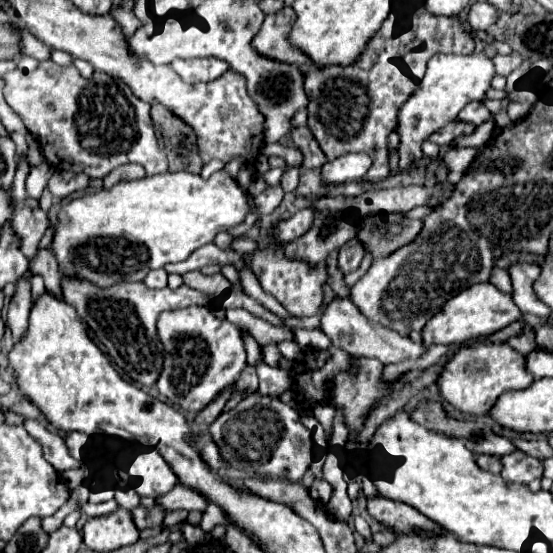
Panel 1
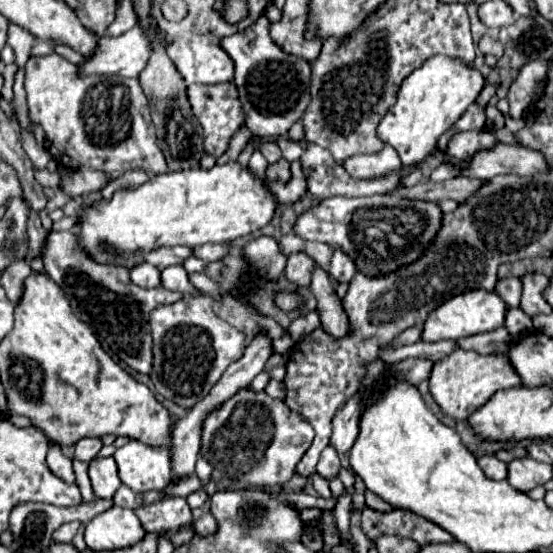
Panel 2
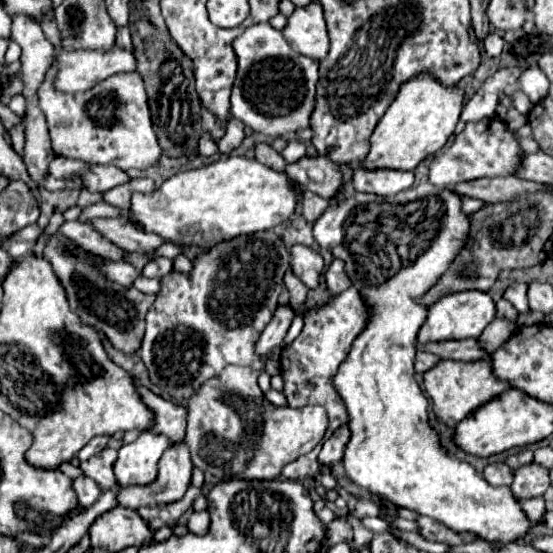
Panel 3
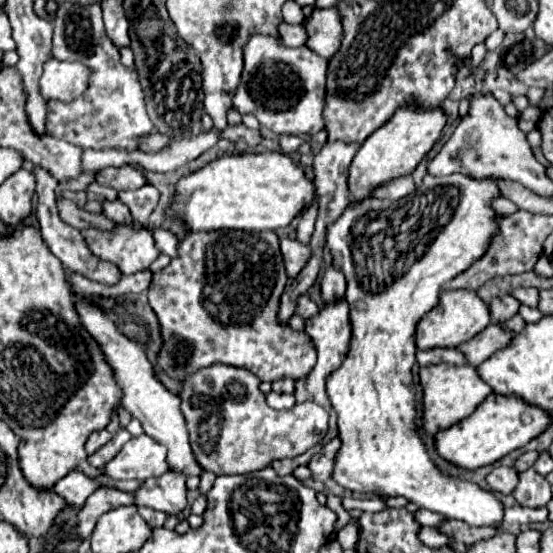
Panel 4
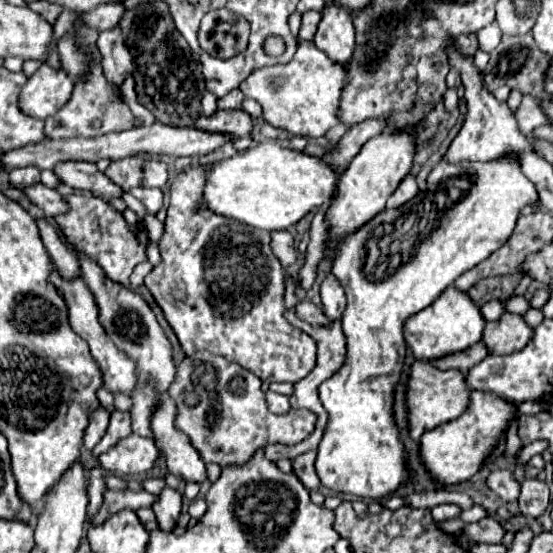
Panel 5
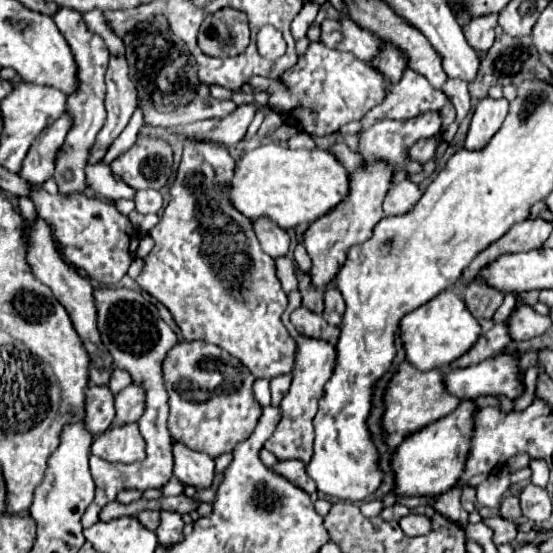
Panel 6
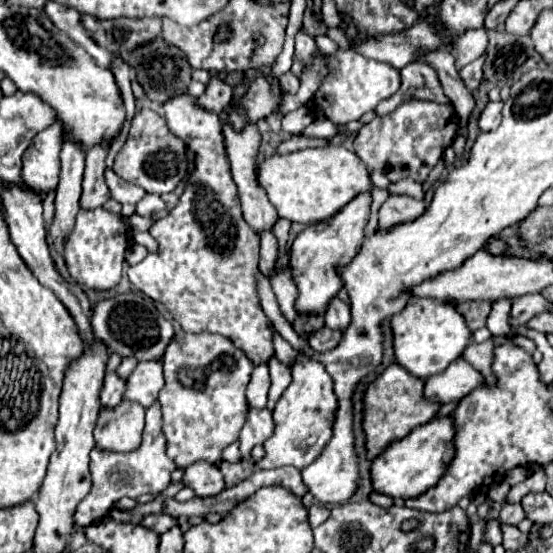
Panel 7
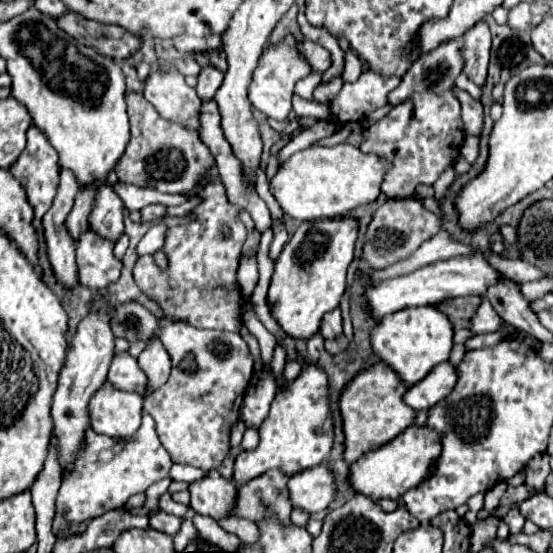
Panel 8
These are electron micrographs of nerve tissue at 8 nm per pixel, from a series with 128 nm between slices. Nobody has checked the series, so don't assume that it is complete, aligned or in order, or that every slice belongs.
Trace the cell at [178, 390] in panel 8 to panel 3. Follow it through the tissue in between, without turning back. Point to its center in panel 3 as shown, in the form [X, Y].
[233, 432]

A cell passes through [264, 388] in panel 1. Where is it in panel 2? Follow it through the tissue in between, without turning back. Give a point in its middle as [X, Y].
[276, 390]

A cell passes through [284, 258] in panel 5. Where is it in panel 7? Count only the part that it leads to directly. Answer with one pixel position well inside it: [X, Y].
[242, 147]

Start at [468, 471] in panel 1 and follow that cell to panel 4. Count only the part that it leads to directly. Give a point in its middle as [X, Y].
[396, 255]

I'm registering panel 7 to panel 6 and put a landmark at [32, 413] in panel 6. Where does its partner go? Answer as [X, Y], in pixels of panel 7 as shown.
[32, 413]

